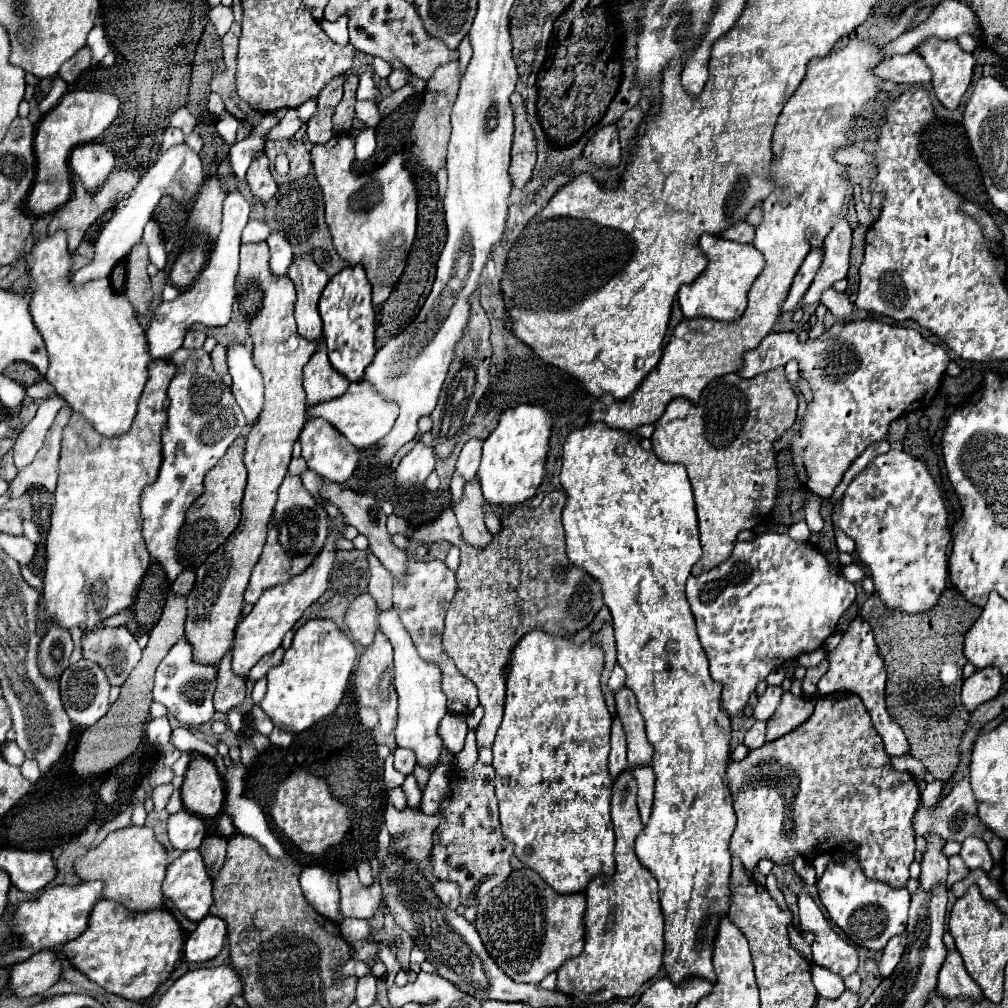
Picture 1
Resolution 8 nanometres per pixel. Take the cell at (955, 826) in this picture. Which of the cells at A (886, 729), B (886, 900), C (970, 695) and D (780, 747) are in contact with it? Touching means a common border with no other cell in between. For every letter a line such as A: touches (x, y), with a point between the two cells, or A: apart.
A: apart
B: apart
C: apart
D: touches (913, 821)

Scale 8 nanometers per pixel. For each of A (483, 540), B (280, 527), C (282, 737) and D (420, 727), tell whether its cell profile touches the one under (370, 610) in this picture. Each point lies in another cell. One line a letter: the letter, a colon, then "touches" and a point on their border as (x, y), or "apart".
A: apart
B: apart
C: apart
D: touches (377, 620)

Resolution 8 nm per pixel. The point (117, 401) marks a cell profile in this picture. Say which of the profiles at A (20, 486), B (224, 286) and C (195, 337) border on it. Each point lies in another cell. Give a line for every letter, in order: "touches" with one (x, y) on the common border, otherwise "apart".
A: touches (69, 406)
B: touches (147, 345)
C: apart

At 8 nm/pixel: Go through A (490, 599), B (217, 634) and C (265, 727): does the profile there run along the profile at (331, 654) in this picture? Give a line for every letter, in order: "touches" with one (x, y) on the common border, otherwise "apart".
A: apart
B: apart
C: touches (267, 715)

